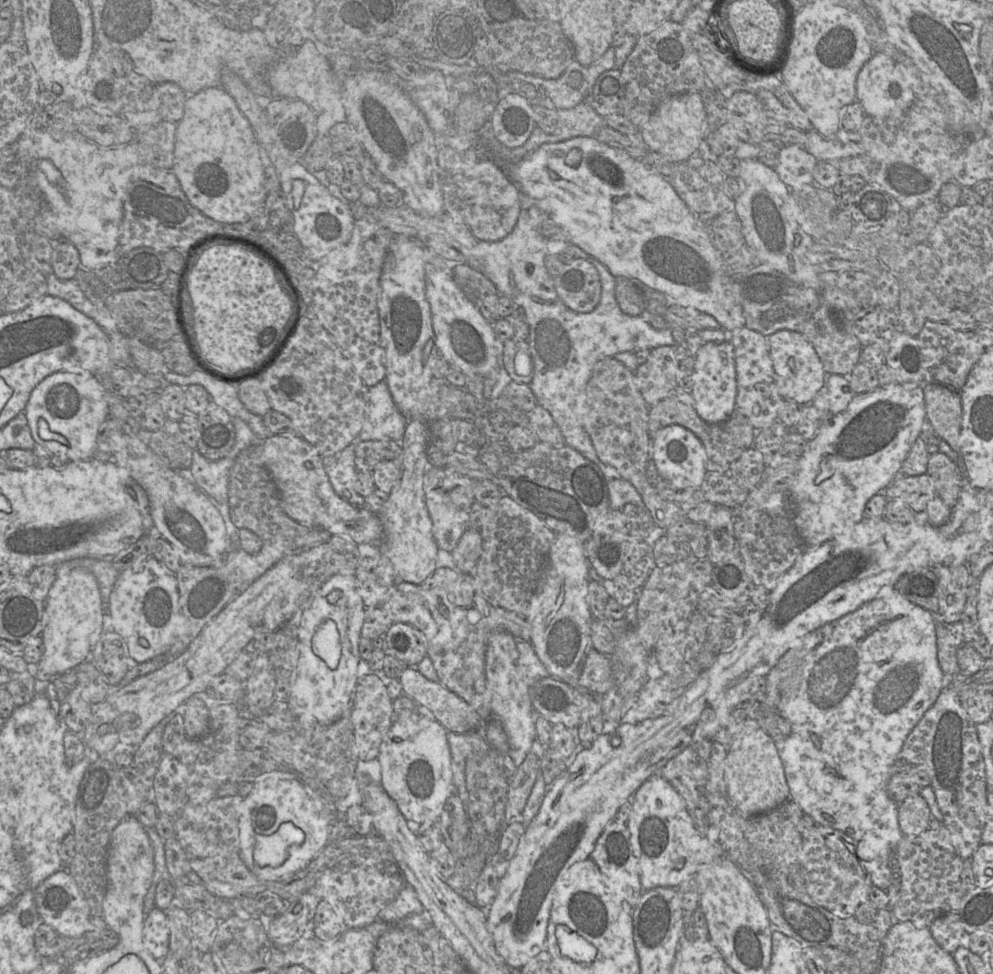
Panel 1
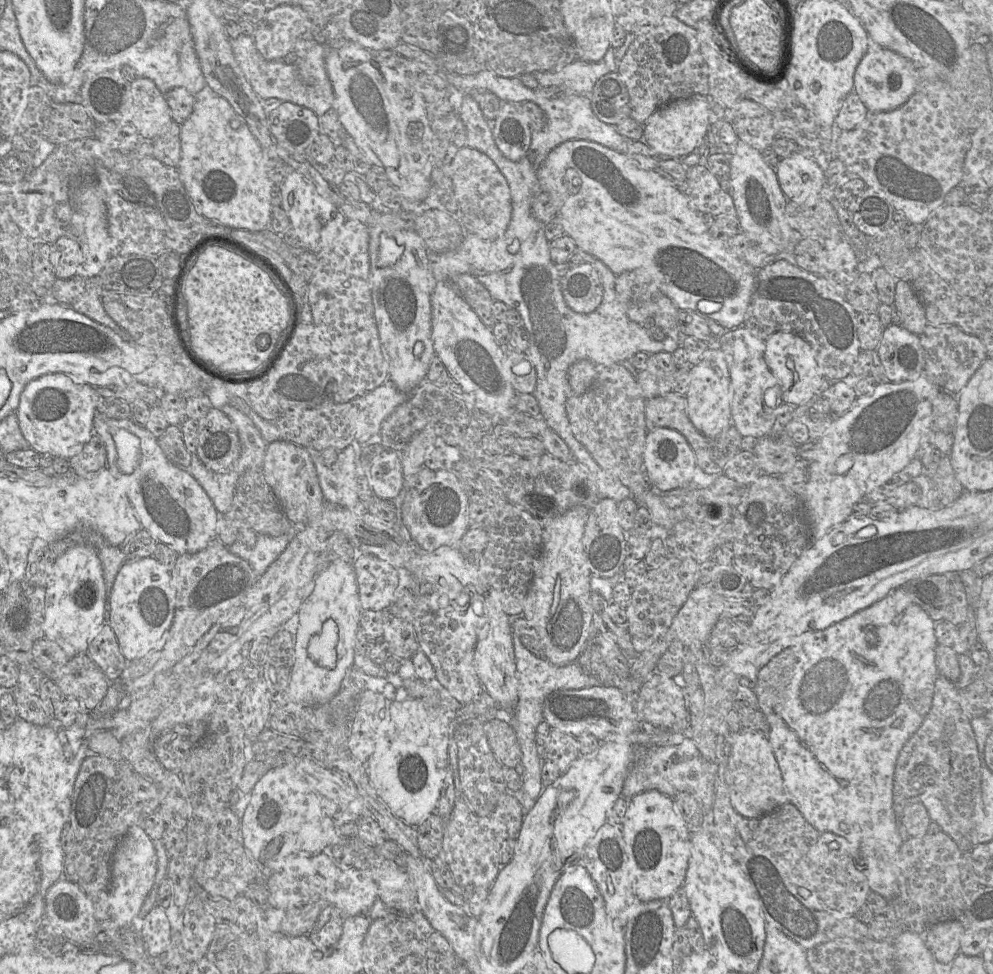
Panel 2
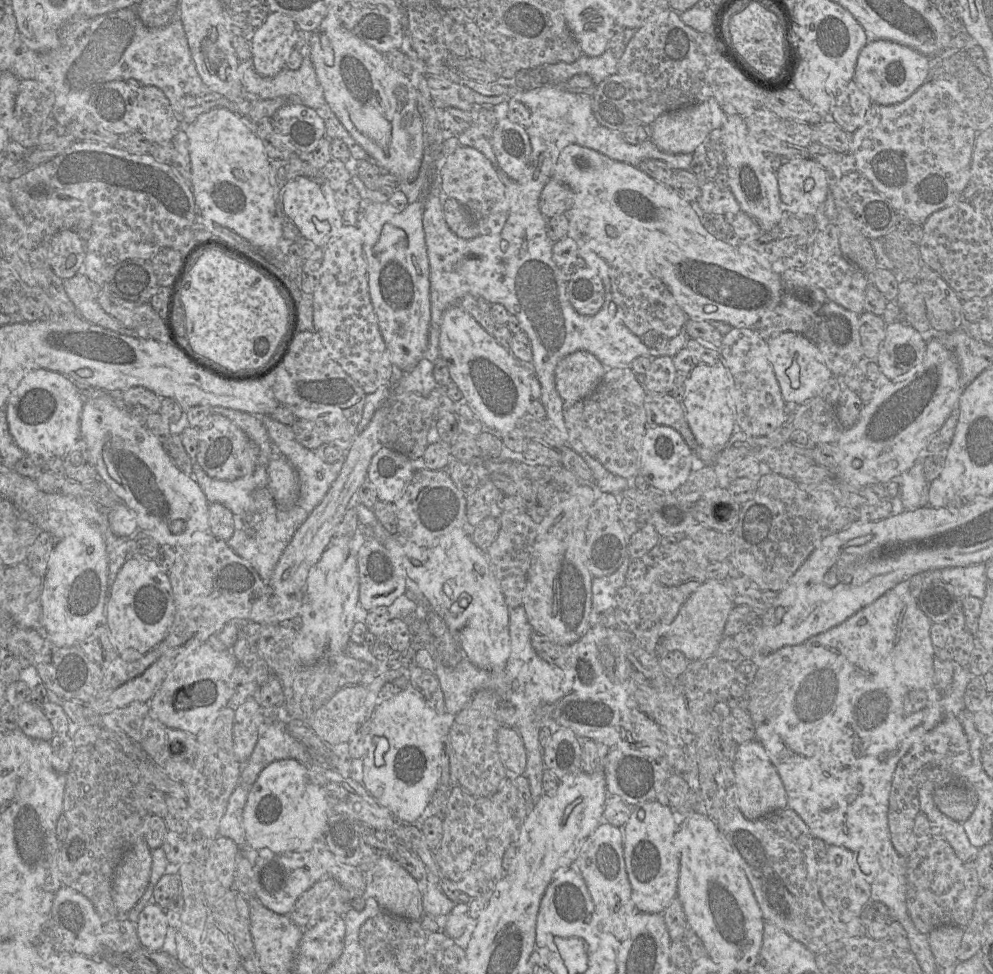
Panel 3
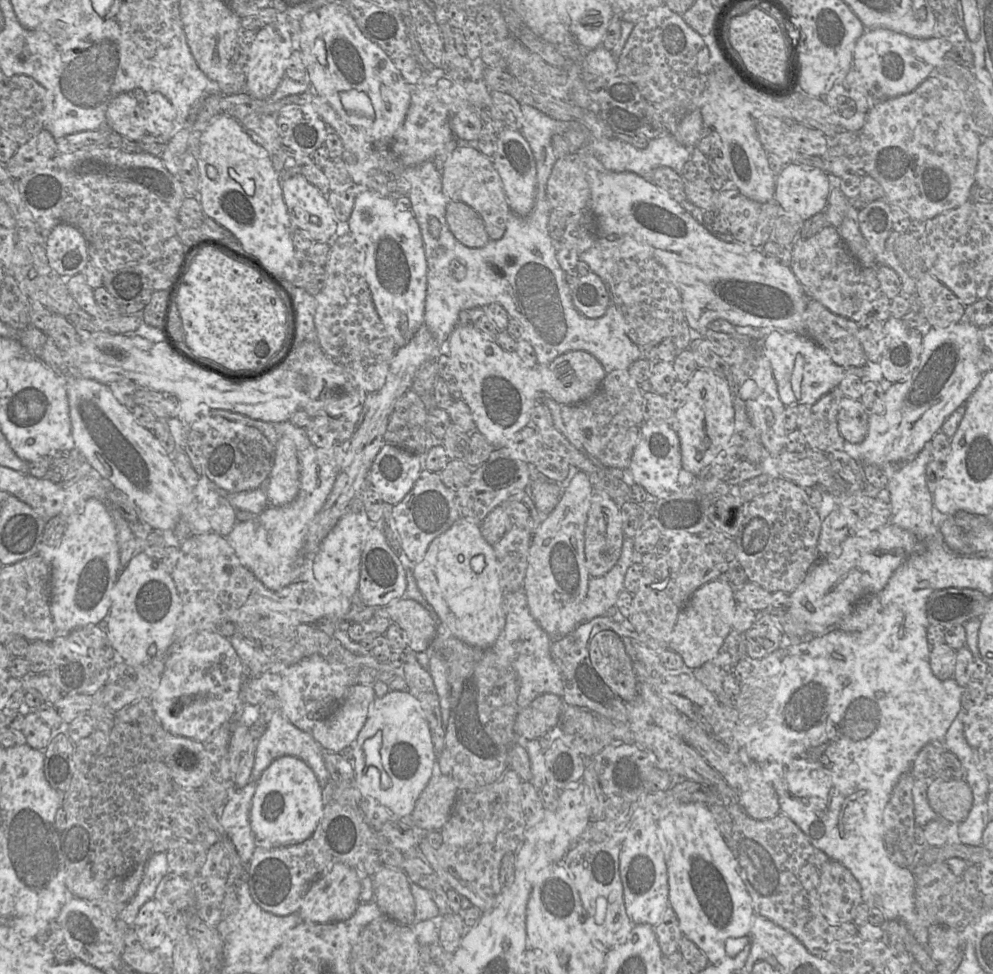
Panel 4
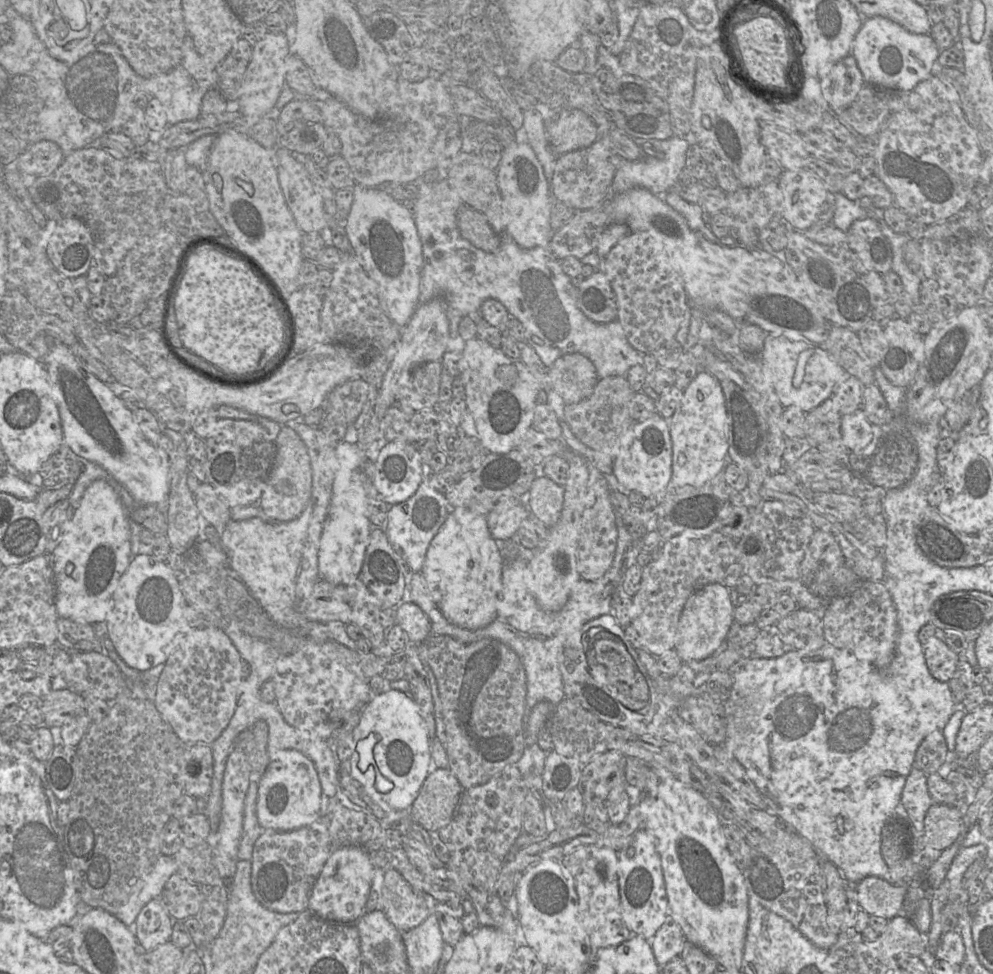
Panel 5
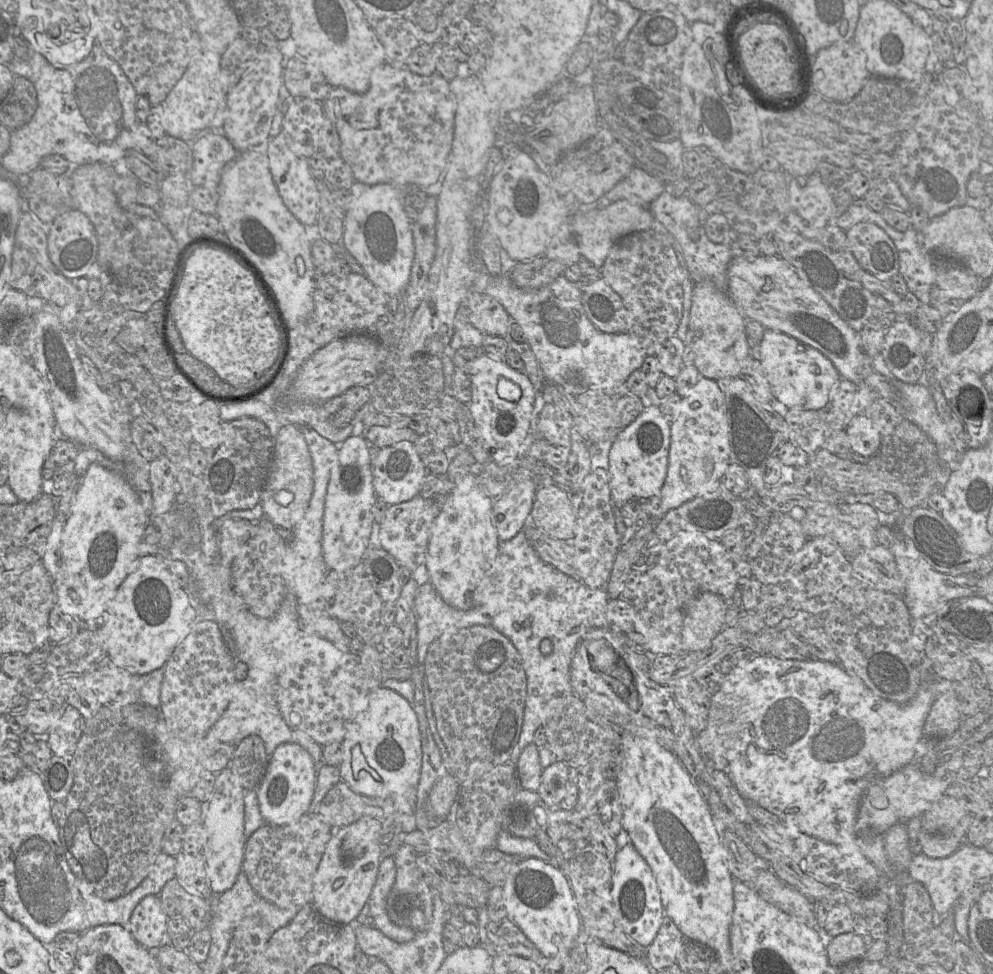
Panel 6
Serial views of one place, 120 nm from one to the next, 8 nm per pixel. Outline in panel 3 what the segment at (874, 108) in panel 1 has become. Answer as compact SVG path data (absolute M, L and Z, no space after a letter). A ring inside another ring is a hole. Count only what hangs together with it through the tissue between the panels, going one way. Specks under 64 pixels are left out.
M870 39L859 52L853 80L873 103L880 105L897 104L908 99L924 83L932 60L934 57L923 55L906 45L885 39Z

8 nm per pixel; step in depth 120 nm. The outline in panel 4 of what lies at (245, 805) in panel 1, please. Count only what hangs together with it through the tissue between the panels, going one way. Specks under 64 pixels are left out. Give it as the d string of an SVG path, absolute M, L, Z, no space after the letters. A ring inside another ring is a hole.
M284 755L274 759L256 782L250 823L259 846L295 844L309 838L323 816L323 788L302 759Z

